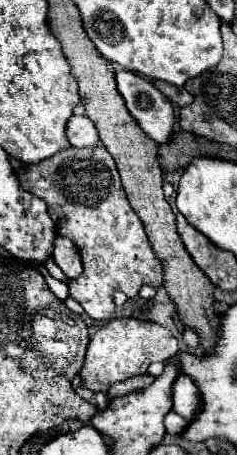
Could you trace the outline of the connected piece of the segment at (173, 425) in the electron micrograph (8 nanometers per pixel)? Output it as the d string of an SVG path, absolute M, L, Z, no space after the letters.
M173 411L165 415L165 429L169 435L181 433L181 429L185 429L185 425L187 425L187 421L183 417L177 417L177 413L173 413Z

